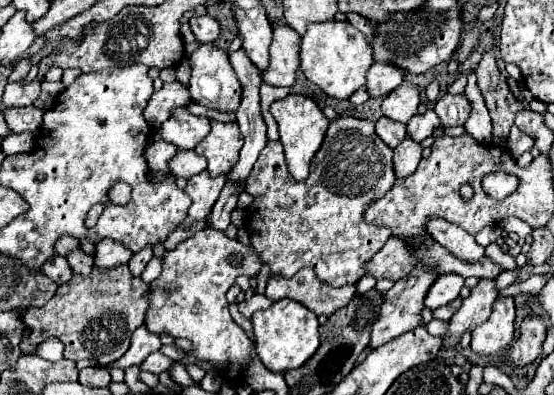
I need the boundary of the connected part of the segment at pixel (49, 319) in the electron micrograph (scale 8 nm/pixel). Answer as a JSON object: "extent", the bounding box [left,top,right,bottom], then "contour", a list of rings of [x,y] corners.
{"extent":[20,265,150,365],"contour":[[[120,265],[110,271],[94,269],[92,273],[94,275],[90,275],[90,277],[74,275],[74,279],[68,285],[58,287],[56,295],[44,307],[26,309],[26,315],[22,317],[22,321],[32,329],[32,335],[30,335],[30,339],[24,339],[20,343],[22,353],[34,353],[36,345],[48,337],[58,337],[66,345],[64,357],[72,359],[72,361],[96,359],[102,365],[106,365],[106,363],[118,361],[128,351],[130,335],[134,333],[136,327],[140,327],[144,323],[146,305],[148,305],[148,297],[150,297],[150,283],[144,283],[140,277],[132,277],[132,273],[128,271],[128,265]]]}

